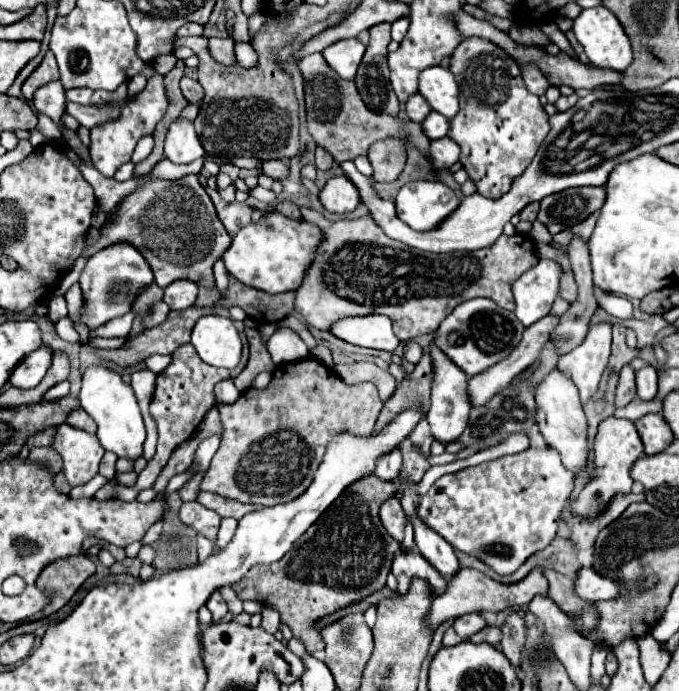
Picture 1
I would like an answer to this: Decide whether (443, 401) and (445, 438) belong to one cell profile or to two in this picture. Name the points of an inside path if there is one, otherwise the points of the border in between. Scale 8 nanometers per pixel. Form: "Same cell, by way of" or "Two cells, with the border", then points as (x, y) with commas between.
Same cell, by way of (435, 418)

